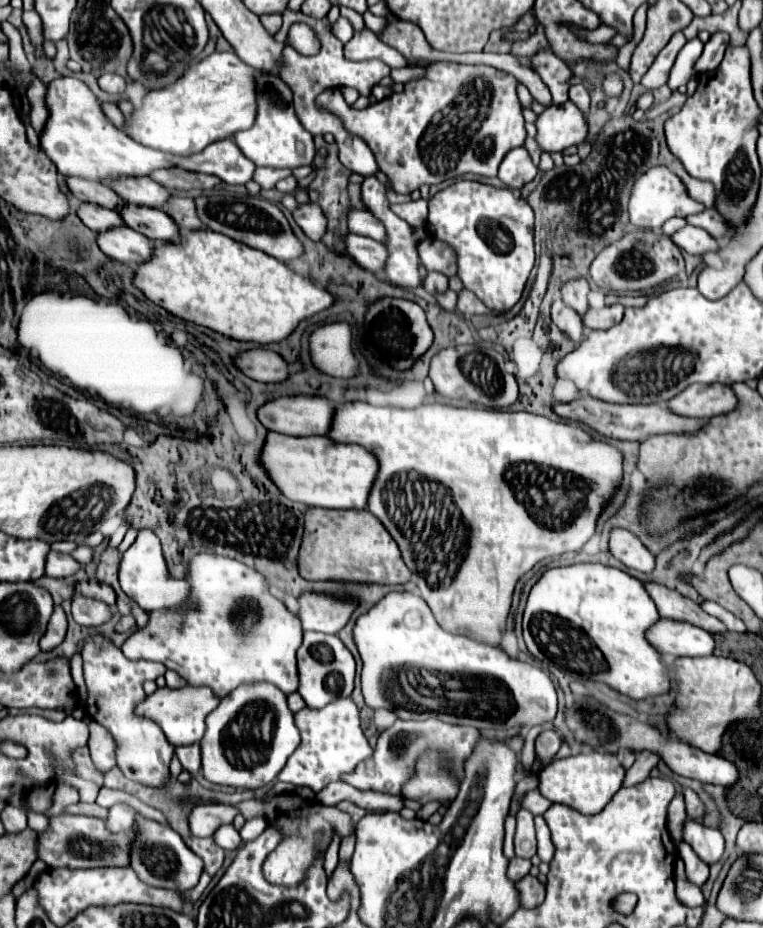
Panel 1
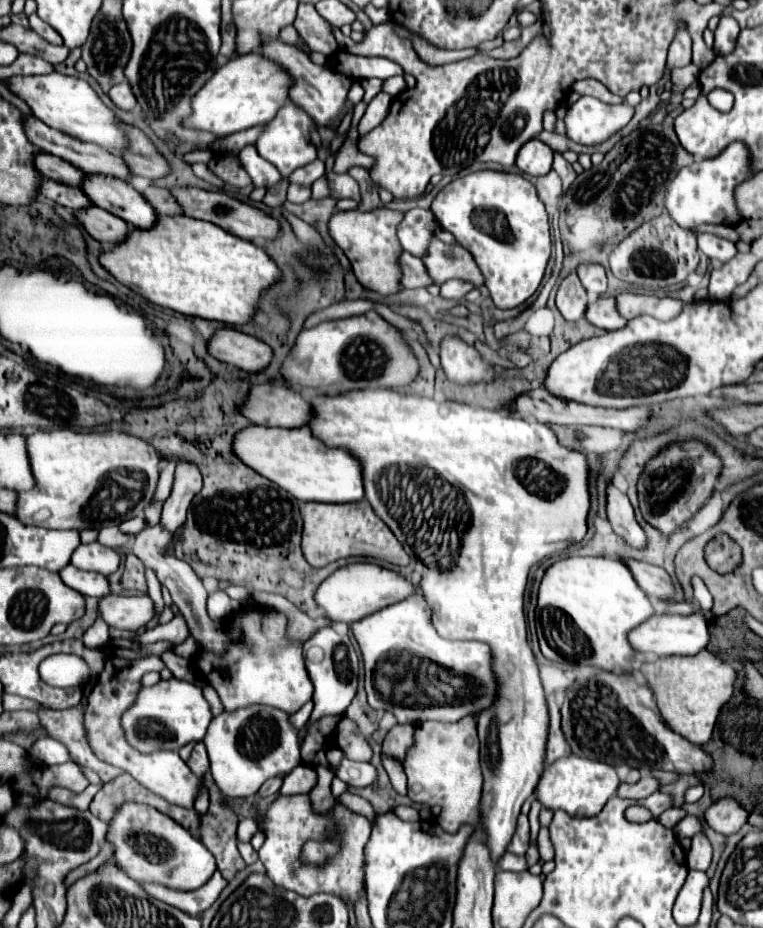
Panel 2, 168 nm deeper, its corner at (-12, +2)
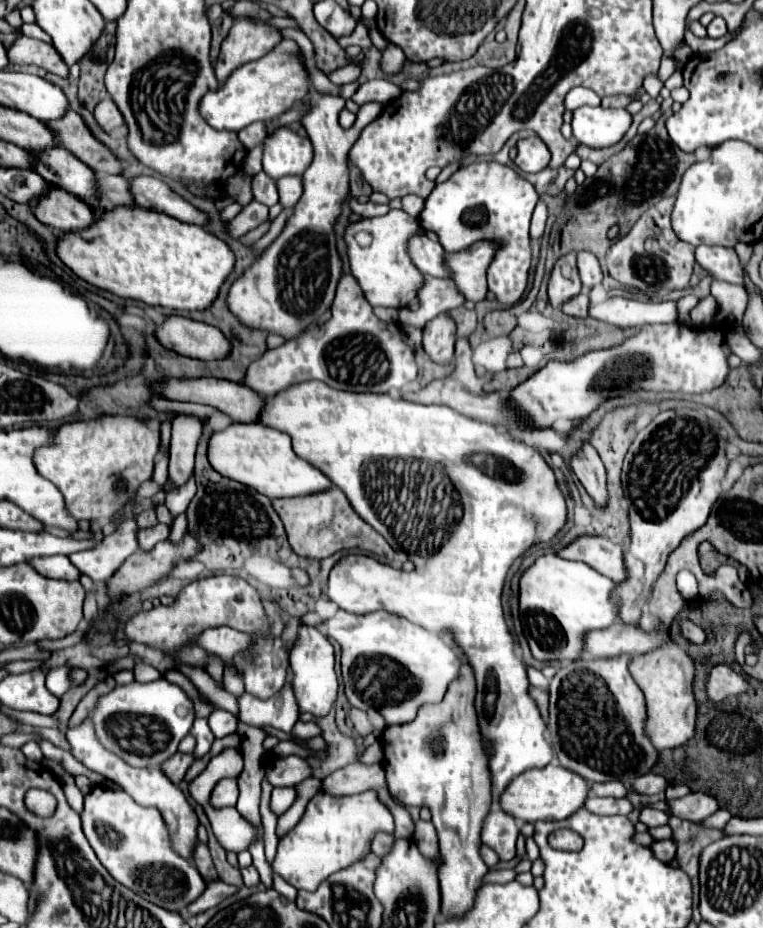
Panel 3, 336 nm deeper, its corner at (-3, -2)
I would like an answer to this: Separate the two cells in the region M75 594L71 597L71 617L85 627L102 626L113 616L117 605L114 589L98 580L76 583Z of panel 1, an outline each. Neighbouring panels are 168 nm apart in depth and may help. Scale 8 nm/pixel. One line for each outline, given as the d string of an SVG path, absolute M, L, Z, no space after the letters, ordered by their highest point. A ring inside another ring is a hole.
M86 580L76 583L75 590L87 597L102 601L102 603L108 605L108 608L114 609L117 605L117 595L114 589L98 580Z
M77 591L71 597L71 617L76 623L85 627L102 626L113 616L113 608L108 608L108 605L87 597Z

